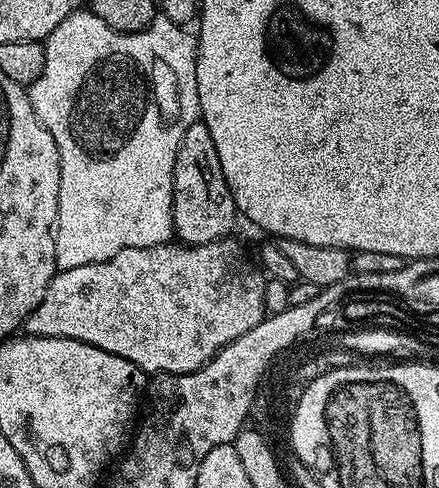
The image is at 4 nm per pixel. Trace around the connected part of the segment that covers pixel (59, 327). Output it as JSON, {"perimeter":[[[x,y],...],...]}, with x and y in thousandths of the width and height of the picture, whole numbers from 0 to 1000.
{"perimeter":[[[513,488],[469,496],[467,500],[424,502],[408,496],[353,500],[349,508],[289,508],[269,512],[260,529],[241,537],[223,537],[205,545],[169,545],[141,549],[118,568],[114,586],[105,586],[105,602],[96,602],[96,619],[55,654],[52,678],[66,689],[121,689],[123,693],[159,693],[178,701],[196,701],[205,709],[223,709],[251,725],[269,725],[269,734],[287,734],[305,742],[330,766],[390,766],[412,770],[426,762],[449,762],[462,746],[476,746],[508,713],[533,693],[551,693],[560,676],[579,676],[588,660],[597,660],[606,645],[601,635],[601,586],[606,566],[599,555],[556,518],[551,502],[538,488]]]}

